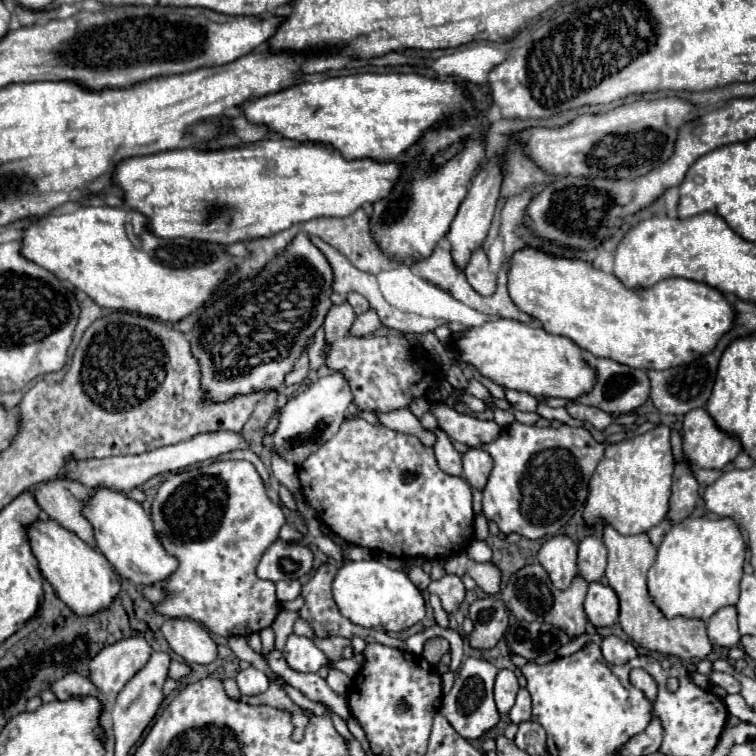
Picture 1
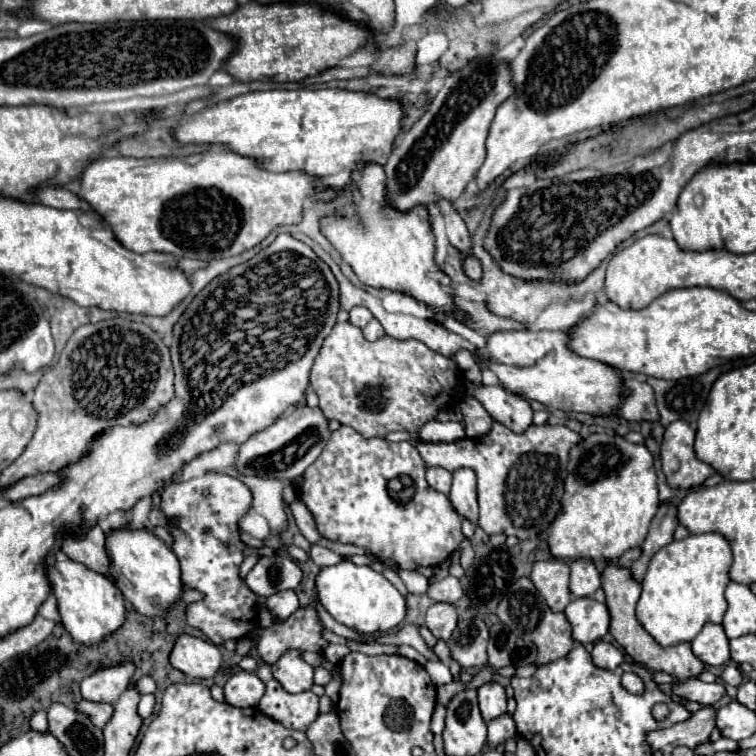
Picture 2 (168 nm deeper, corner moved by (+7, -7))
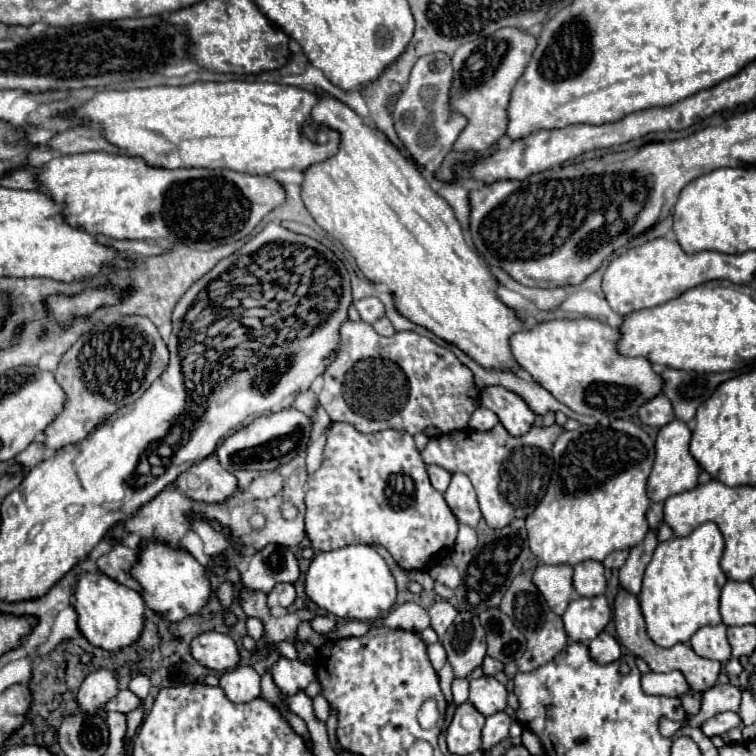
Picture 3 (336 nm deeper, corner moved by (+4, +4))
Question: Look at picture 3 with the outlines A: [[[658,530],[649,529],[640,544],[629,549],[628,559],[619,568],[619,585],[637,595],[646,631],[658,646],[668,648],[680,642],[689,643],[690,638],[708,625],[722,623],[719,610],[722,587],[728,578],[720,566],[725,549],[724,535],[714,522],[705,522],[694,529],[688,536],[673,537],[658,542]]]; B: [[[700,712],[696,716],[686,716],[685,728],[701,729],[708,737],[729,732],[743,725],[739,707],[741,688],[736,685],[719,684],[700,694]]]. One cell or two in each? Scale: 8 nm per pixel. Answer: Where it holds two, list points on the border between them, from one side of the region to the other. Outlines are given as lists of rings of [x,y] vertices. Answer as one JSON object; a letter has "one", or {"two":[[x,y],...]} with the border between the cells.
{"A":{"two":[[659,543],[651,555],[651,560],[645,567],[641,587],[637,594]]},"B":{"two":[[738,712],[730,709],[722,711],[710,718],[701,728]]}}

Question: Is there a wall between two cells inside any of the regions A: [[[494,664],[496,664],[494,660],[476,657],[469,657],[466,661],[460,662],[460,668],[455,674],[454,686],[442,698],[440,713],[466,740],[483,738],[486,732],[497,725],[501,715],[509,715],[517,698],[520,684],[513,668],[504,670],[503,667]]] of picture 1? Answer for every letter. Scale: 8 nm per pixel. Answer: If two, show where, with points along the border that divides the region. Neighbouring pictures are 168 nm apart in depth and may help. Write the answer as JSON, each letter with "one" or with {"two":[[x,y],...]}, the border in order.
{"A":{"two":[[500,667],[495,676],[492,695],[496,708],[501,714]]}}

